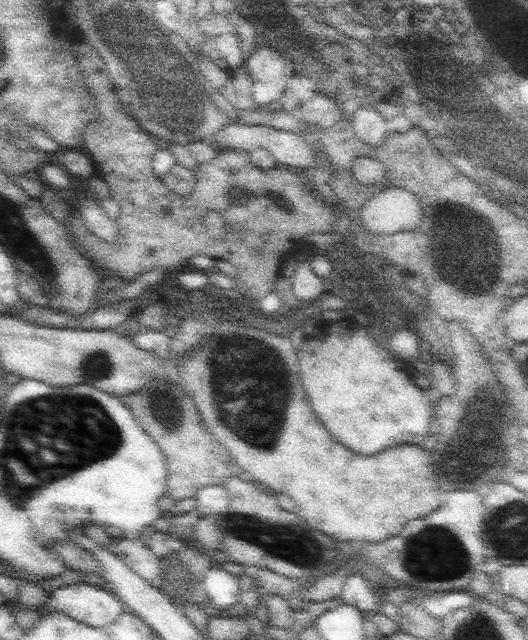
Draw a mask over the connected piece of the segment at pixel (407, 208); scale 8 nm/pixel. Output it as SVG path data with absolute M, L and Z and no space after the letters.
M389 186L363 204L359 218L363 232L373 238L411 234L421 220L421 204L417 196L405 188Z

